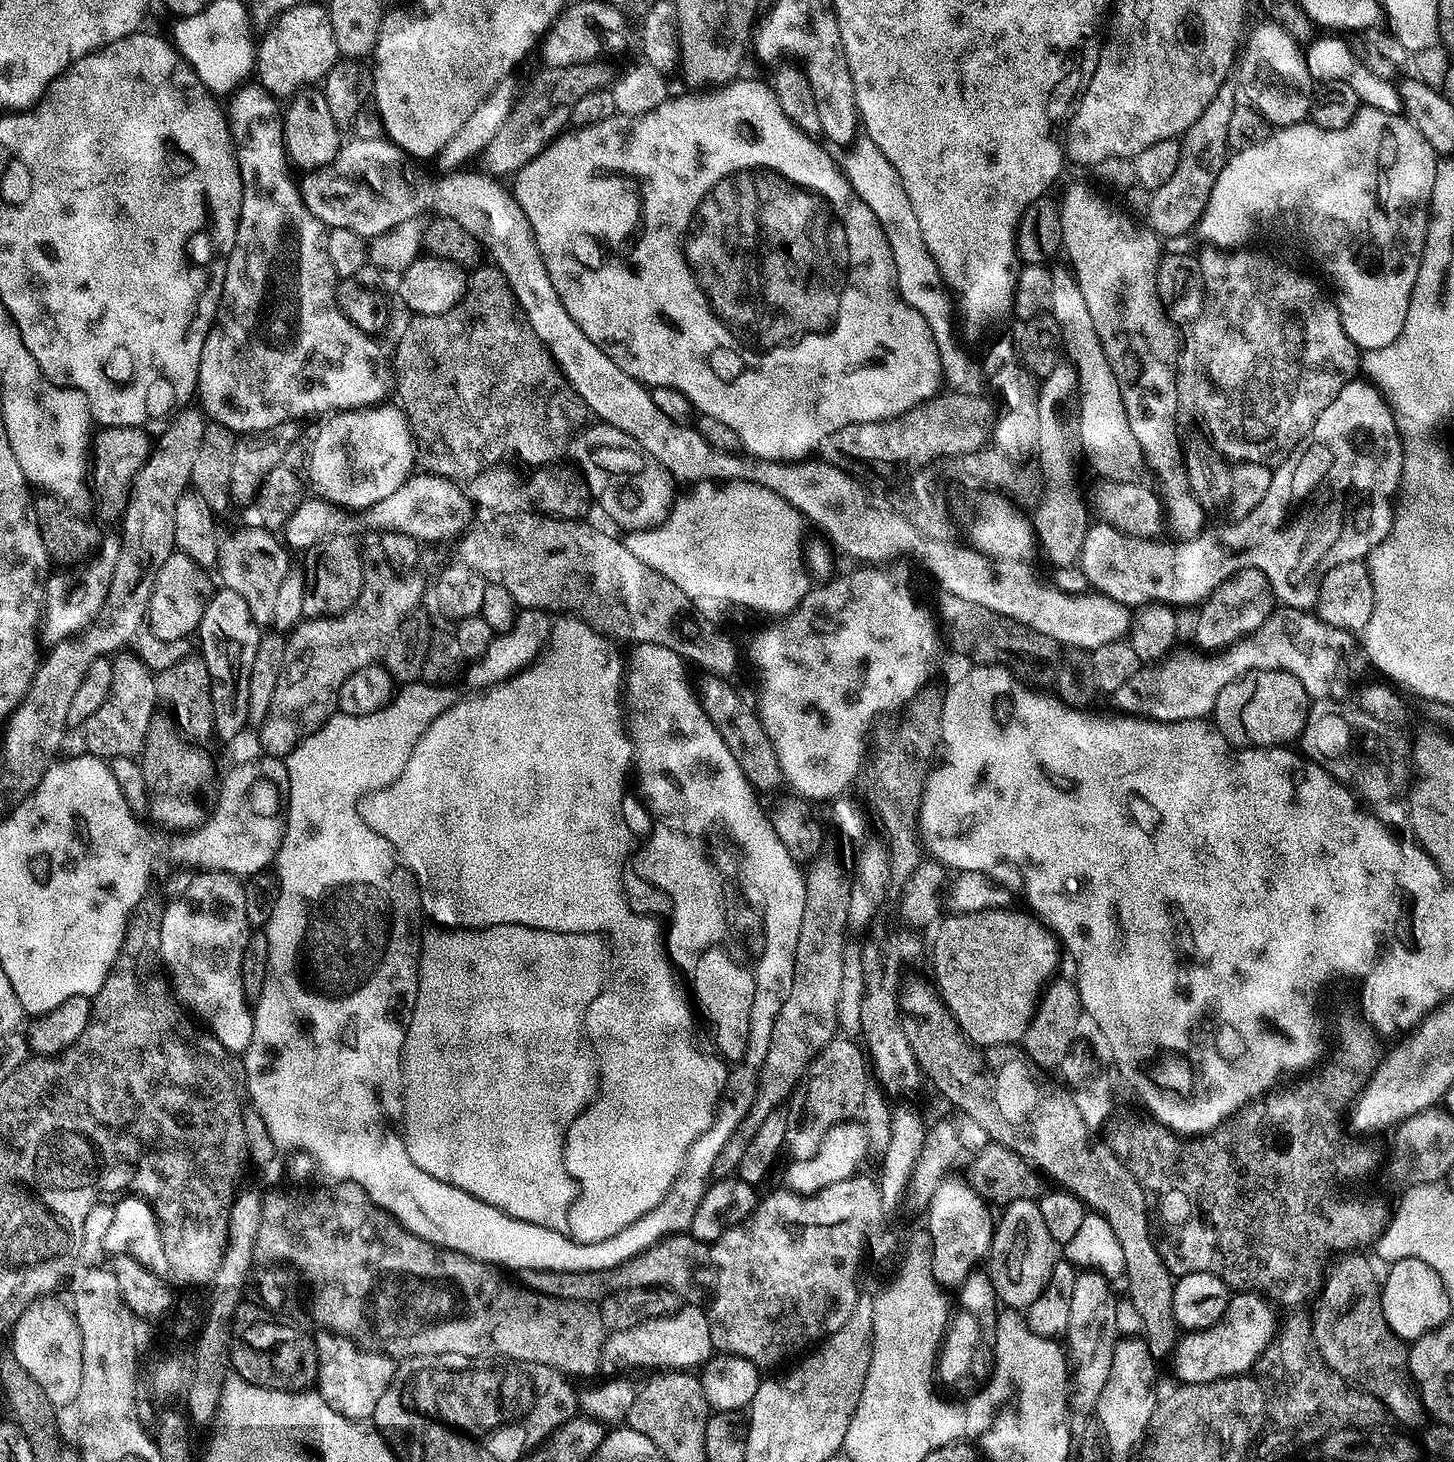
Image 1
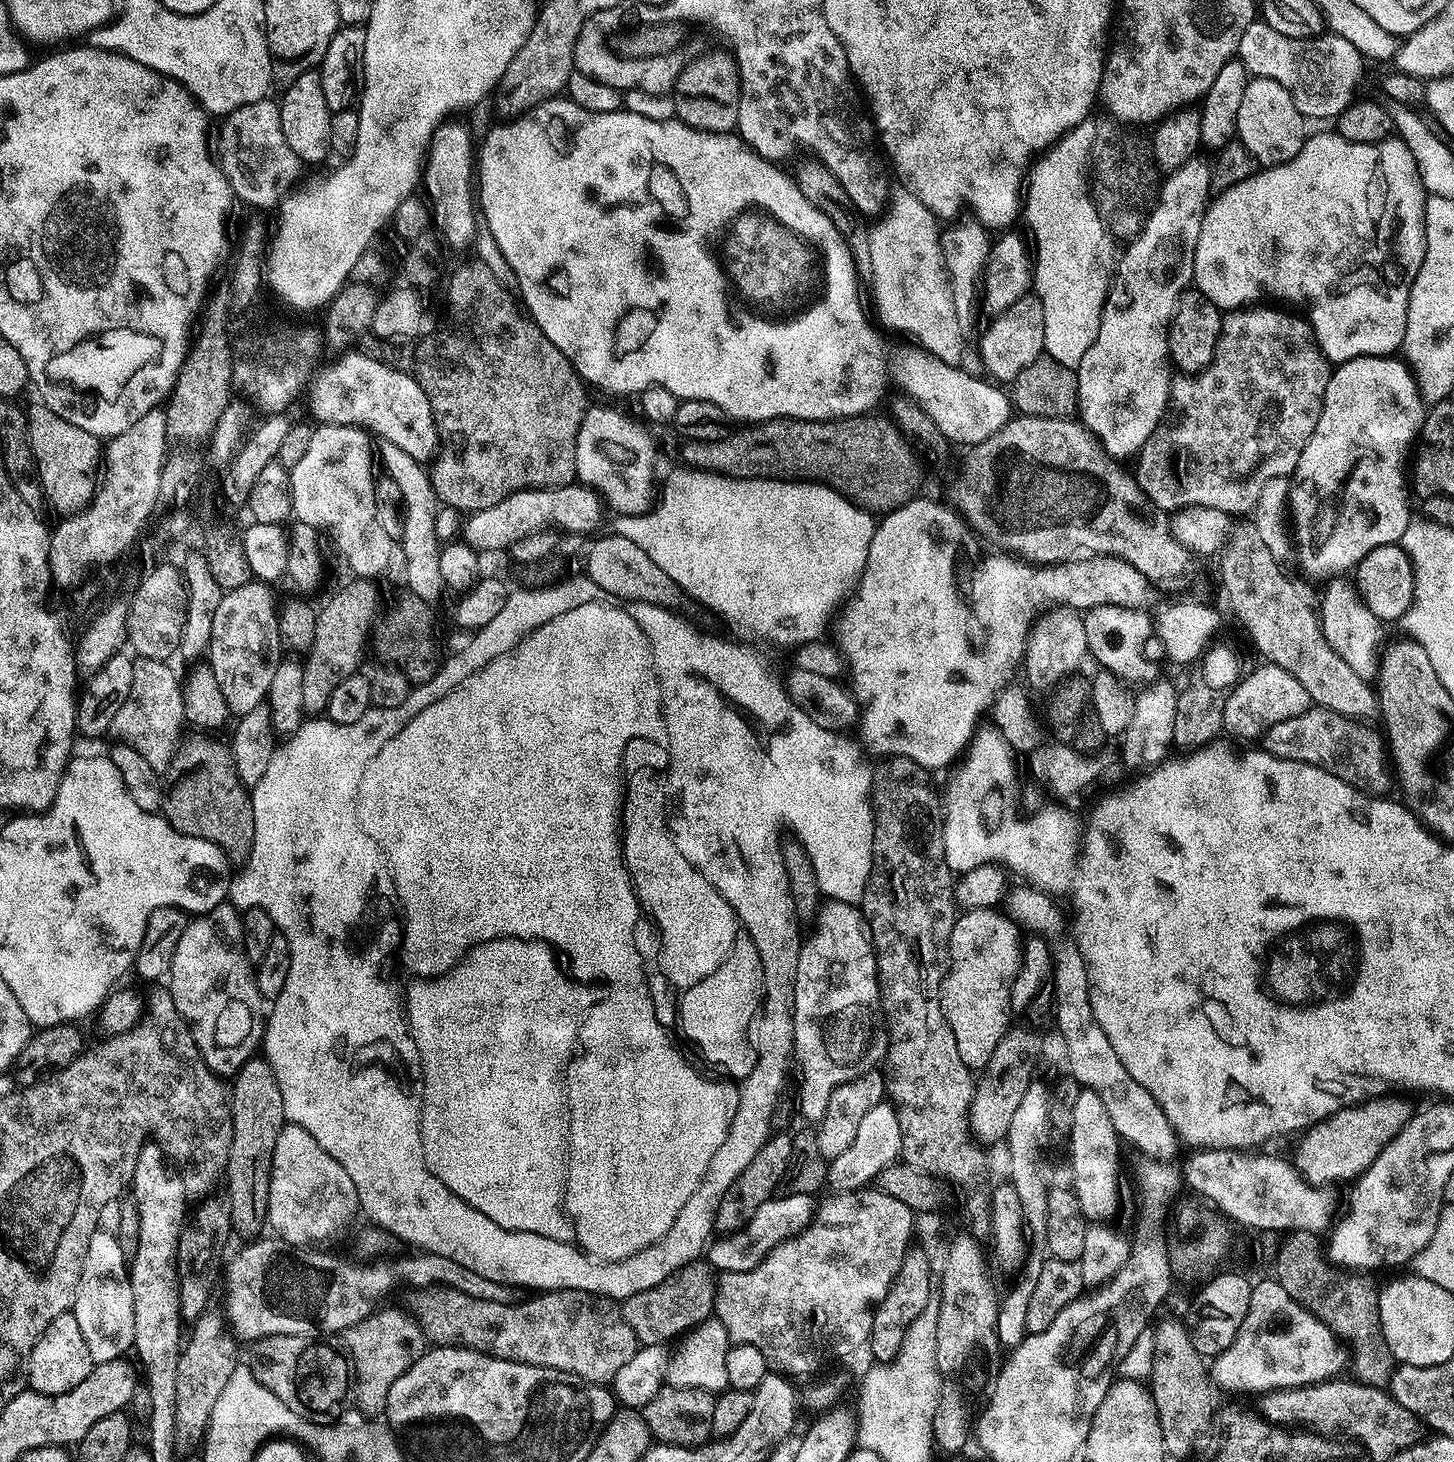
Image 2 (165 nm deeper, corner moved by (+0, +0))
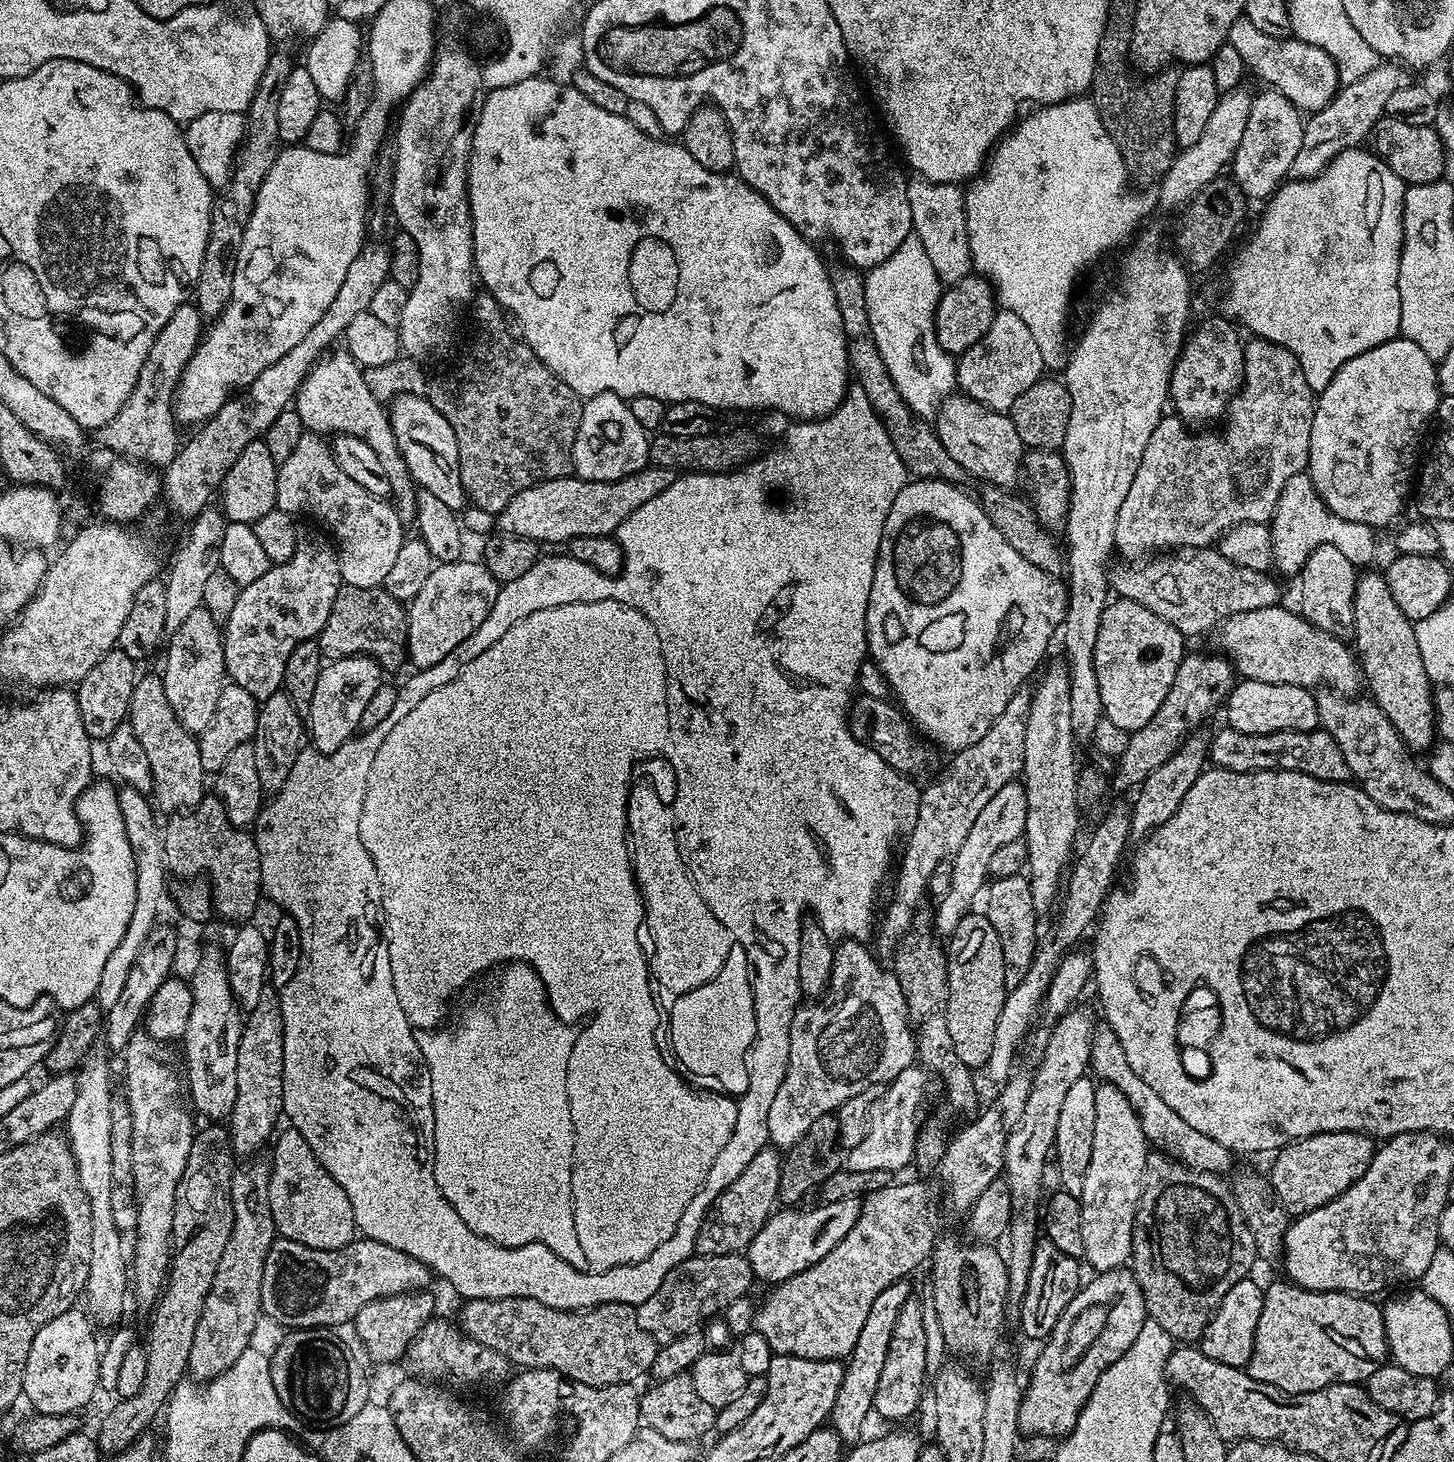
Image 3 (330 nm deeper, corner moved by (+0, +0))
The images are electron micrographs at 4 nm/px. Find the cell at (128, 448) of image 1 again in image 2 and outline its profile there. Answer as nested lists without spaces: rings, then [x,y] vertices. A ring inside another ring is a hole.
[[[42,402],[27,405],[28,441],[36,459],[36,475],[44,489],[47,503],[53,504],[60,514],[83,512],[96,497],[98,477],[102,472],[102,440],[74,426],[67,415],[50,410]]]

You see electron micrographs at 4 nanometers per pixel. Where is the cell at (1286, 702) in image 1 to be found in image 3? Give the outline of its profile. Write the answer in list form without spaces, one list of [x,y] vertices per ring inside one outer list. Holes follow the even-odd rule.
[[[1241,679],[1228,695],[1227,727],[1244,734],[1272,734],[1275,731],[1314,731],[1321,727],[1316,697],[1300,685],[1276,685]]]

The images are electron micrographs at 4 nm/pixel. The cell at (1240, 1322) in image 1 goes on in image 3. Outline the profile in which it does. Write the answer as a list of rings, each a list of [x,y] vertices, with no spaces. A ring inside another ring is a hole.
[[[1281,1278],[1276,1280],[1272,1285],[1264,1288],[1264,1301],[1262,1302],[1262,1315],[1258,1318],[1258,1330],[1254,1334],[1254,1350],[1250,1354],[1246,1371],[1249,1376],[1253,1376],[1258,1382],[1274,1386],[1283,1392],[1313,1392],[1319,1388],[1325,1388],[1331,1384],[1360,1384],[1367,1381],[1370,1374],[1374,1374],[1374,1370],[1378,1370],[1389,1359],[1389,1346],[1386,1330],[1384,1329],[1384,1313],[1381,1305],[1375,1304],[1375,1299],[1357,1296],[1351,1292],[1308,1292],[1305,1288],[1298,1287],[1297,1284],[1289,1282],[1287,1279]],[[1330,1328],[1336,1332],[1348,1332],[1348,1336],[1352,1340],[1350,1346],[1354,1348],[1352,1352],[1356,1352],[1358,1356],[1346,1356],[1346,1348],[1342,1344],[1336,1344],[1336,1340],[1330,1340]]]

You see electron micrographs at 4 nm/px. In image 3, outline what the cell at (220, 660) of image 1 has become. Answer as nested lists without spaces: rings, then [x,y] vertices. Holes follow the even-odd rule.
[[[323,531],[320,532],[297,535],[292,557],[285,564],[269,566],[258,582],[243,585],[237,594],[234,608],[230,610],[227,620],[223,621],[224,671],[227,679],[250,694],[256,702],[266,701],[281,691],[286,660],[294,648],[303,640],[317,639],[322,626],[326,626],[326,618],[330,618],[330,606],[334,606],[334,598],[342,583],[340,557],[333,541]]]

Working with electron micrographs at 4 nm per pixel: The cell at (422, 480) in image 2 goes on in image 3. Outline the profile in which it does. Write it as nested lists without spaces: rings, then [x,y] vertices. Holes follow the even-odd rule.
[[[346,350],[333,351],[309,369],[294,399],[294,411],[300,415],[305,429],[317,434],[347,434],[354,438],[362,438],[374,454],[378,454],[378,462],[382,462],[382,472],[386,482],[390,482],[390,496],[398,518],[408,526],[416,519],[417,483],[413,480],[402,454],[398,450],[396,435],[392,424],[388,421],[385,405],[380,403],[363,381],[361,365],[353,360]]]

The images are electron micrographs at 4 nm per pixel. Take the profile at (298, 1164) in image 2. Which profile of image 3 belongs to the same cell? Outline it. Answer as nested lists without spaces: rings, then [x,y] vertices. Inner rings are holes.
[[[290,1126],[282,1132],[274,1142],[268,1180],[268,1204],[277,1233],[285,1240],[318,1250],[341,1249],[352,1243],[358,1229],[350,1198],[318,1162],[300,1131]]]

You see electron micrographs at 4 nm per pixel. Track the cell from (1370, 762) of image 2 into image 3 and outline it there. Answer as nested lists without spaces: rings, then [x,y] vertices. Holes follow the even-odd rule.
[[[1227,726],[1208,744],[1208,758],[1215,766],[1236,773],[1261,772],[1266,769],[1286,769],[1310,774],[1322,781],[1347,783],[1351,779],[1349,764],[1333,736],[1323,728],[1314,731],[1275,731],[1272,734],[1244,734]]]

